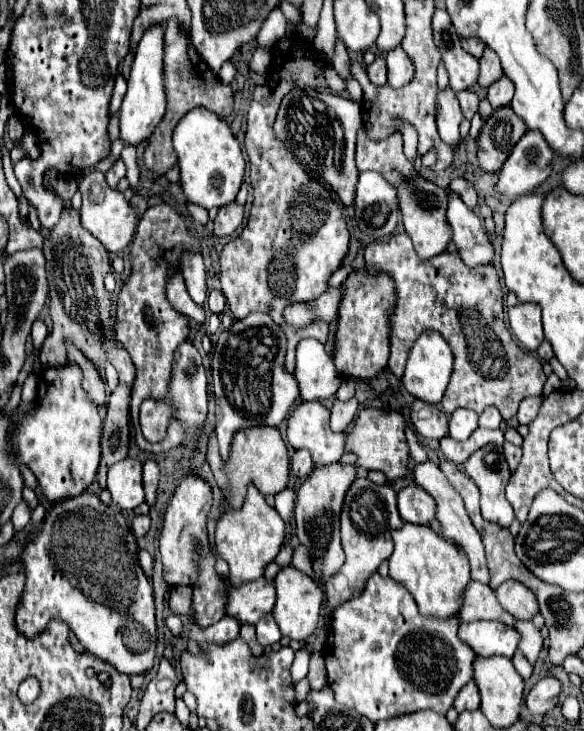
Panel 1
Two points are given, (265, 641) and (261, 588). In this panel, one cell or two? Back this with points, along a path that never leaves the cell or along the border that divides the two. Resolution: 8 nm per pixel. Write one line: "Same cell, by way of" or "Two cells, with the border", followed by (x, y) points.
Two cells, with the border (255, 626), (255, 624), (266, 613), (272, 612)

